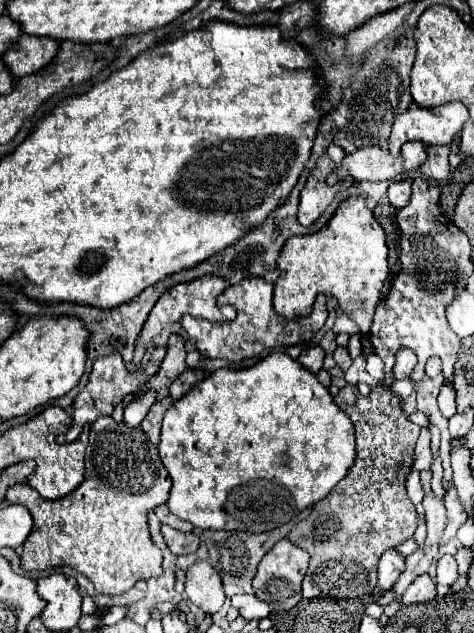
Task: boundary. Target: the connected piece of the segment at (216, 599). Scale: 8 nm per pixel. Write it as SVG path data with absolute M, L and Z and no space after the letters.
M197 561L187 569L185 593L191 603L211 615L215 615L225 601L221 577L207 561Z

